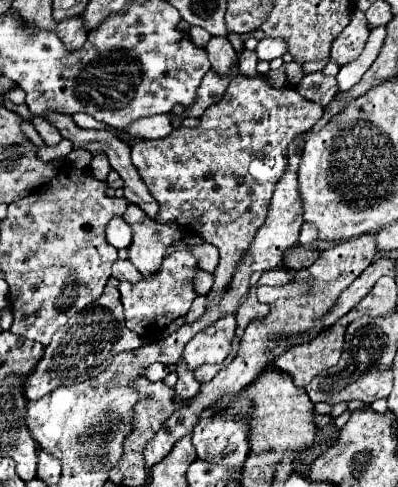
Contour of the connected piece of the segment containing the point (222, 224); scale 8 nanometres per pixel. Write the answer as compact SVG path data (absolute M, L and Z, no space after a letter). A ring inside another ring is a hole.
M237 74L227 86L225 98L209 106L199 118L195 128L177 128L165 138L157 140L139 140L131 148L133 166L139 170L145 186L161 206L161 218L157 222L177 222L189 232L201 236L205 242L211 242L219 250L219 264L213 272L213 288L207 294L205 308L215 306L225 296L233 272L249 250L259 226L267 220L269 204L273 190L287 168L287 146L289 142L311 130L315 122L323 116L323 106L309 102L297 94L295 88L273 88L265 82L263 76L245 78ZM145 152L153 152L145 162Z

